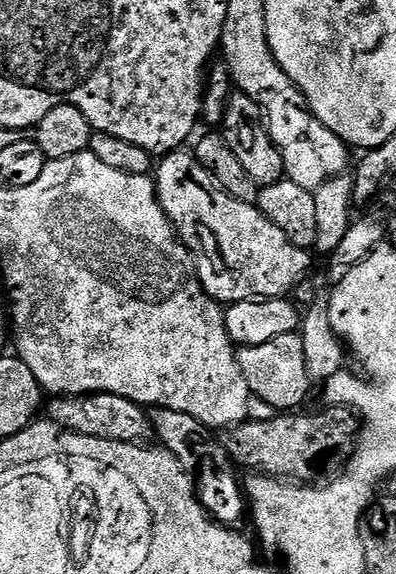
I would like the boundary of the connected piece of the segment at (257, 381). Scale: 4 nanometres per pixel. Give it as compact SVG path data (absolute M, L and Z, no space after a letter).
M298 333L276 335L276 339L268 339L268 343L259 345L243 345L237 350L240 371L244 371L244 379L248 379L251 394L264 403L269 403L275 411L298 411L310 393L312 382L308 375L304 357L304 343Z

